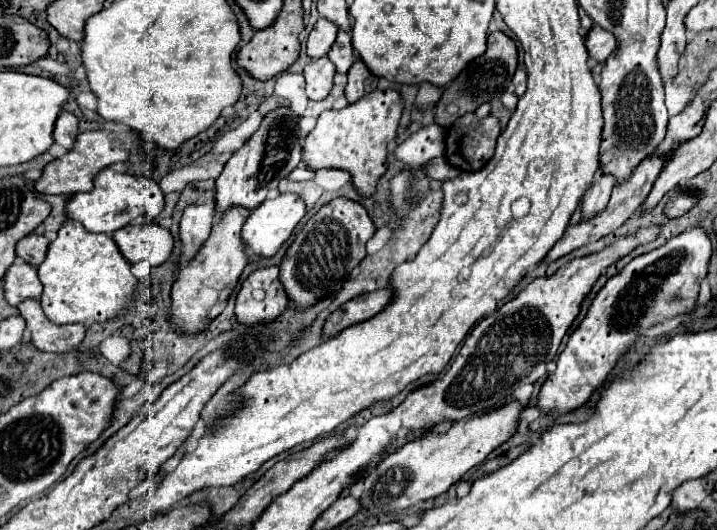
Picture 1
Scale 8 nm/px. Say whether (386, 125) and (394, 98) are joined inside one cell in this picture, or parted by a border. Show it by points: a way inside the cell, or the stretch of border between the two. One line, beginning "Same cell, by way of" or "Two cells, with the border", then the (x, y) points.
Same cell, by way of (390, 123)

